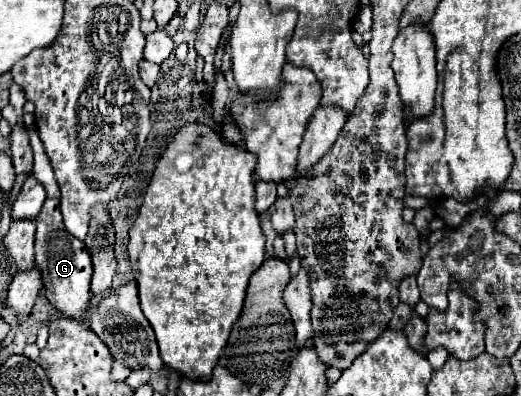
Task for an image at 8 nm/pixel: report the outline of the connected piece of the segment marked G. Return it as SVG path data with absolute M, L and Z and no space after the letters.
M28 126L30 134L30 144L34 150L34 168L32 174L44 184L48 196L46 202L36 218L36 264L42 270L42 280L44 280L44 294L54 304L60 312L64 312L70 318L84 320L86 312L90 310L90 278L92 278L92 262L90 256L84 248L84 242L78 238L72 238L68 230L64 230L62 214L60 214L60 188L56 186L56 178L52 172L52 166L48 162L48 156L44 154L44 146L38 138L36 126Z

